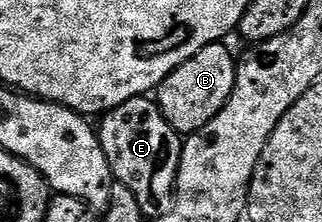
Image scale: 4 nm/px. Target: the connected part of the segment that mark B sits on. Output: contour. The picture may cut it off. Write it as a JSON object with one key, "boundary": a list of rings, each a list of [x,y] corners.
{"boundary":[[[218,43],[203,47],[199,55],[191,55],[187,63],[175,67],[167,79],[158,85],[155,90],[155,100],[161,107],[161,113],[167,119],[167,123],[176,133],[188,135],[199,131],[227,103],[231,91],[235,87],[237,78],[237,61],[235,53],[228,49],[228,44]]]}

